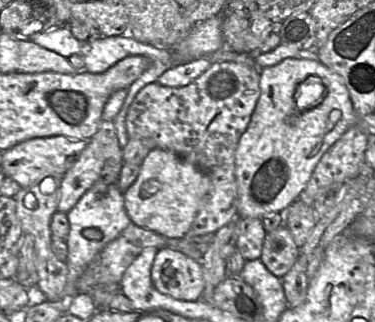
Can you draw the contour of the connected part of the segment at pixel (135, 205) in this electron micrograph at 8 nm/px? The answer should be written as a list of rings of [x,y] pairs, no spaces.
[[[154,148],[144,159],[136,181],[123,194],[126,213],[132,224],[166,238],[182,239],[211,191],[207,175],[176,154]]]

